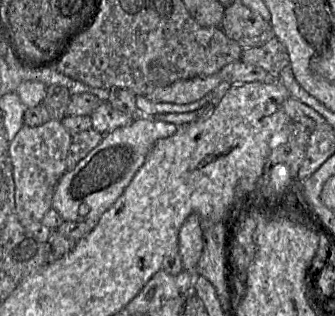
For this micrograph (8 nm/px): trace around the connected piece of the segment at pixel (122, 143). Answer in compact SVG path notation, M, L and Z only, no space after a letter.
M139 119L107 133L74 169L66 171L60 178L53 194L52 208L64 221L98 221L129 185L154 143L174 135L177 130L172 123Z

